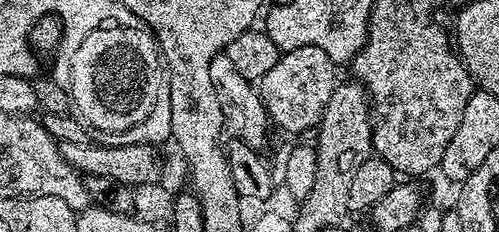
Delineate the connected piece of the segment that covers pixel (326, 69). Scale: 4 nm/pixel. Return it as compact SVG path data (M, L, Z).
M313 45L282 52L277 65L273 65L273 69L269 69L269 73L265 73L265 77L257 83L257 90L259 96L263 98L268 120L274 126L276 123L283 131L307 131L310 127L311 130L318 128L321 117L331 100L333 89L337 86L335 71L337 71L337 64L329 61L327 54Z

